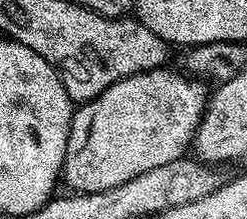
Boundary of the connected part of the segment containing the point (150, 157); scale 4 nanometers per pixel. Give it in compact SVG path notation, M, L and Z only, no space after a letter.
M162 67L122 77L119 83L107 87L107 91L100 93L94 101L84 102L74 112L63 170L64 184L69 184L74 194L99 193L119 187L143 175L145 171L163 167L163 163L180 162L180 157L190 152L193 137L205 114L210 90L205 89L204 80L194 79L181 71L176 72L172 73L169 67Z

